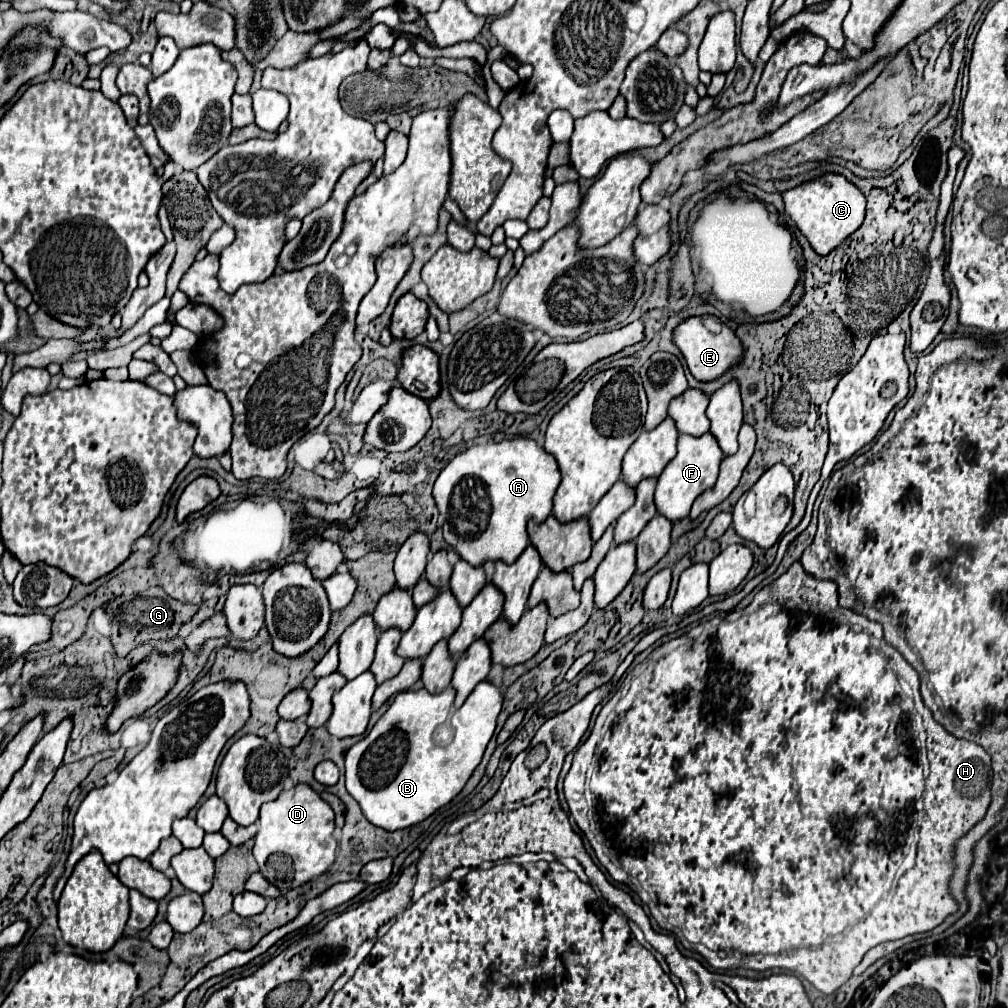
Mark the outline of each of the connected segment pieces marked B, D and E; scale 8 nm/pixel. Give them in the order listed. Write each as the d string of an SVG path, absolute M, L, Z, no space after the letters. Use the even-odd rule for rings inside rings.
M481 682L475 686L475 690L469 694L469 698L465 700L461 708L453 706L453 698L455 698L455 690L451 686L443 690L441 694L429 694L425 692L425 688L417 692L407 690L407 692L397 694L389 710L377 720L371 732L365 734L345 754L345 788L359 802L363 816L373 826L383 828L387 832L395 832L395 830L403 830L403 828L423 822L433 812L437 812L441 806L449 804L463 790L473 770L479 766L483 752L487 748L487 742L491 740L495 732L497 716L503 704L503 694L495 684ZM445 722L453 726L455 736L451 744L437 746L431 734L439 724L445 724Z
M297 784L291 790L283 790L277 800L261 806L259 830L253 846L253 858L259 864L259 874L277 886L283 896L289 890L315 880L335 862L339 844L333 836L333 830L335 814L331 806L307 784Z
M689 318L685 322L681 322L677 328L675 328L675 344L677 348L681 350L681 354L685 356L687 360L687 366L689 366L689 372L699 380L699 382L711 382L711 380L717 380L721 378L727 370L731 370L735 364L741 364L743 360L743 346L741 346L741 340L727 328L723 326L721 334L713 336L709 334L709 330L703 326L701 322L703 318Z

